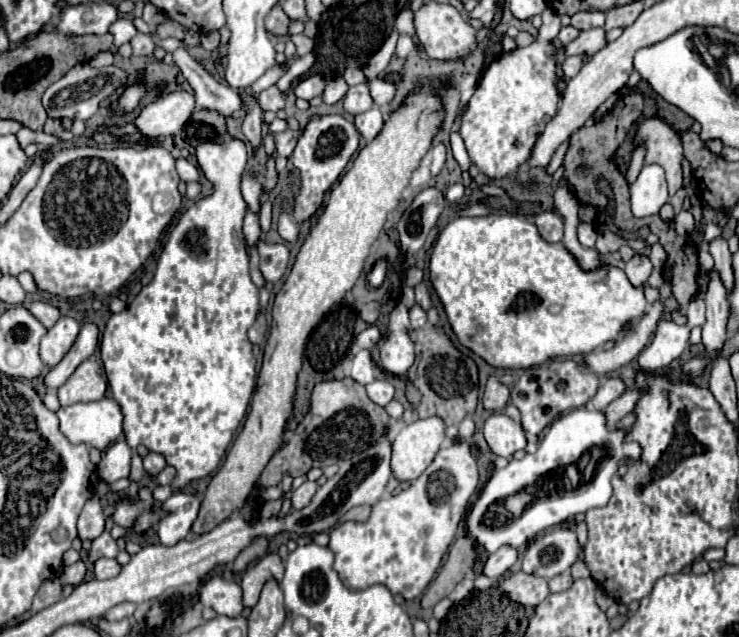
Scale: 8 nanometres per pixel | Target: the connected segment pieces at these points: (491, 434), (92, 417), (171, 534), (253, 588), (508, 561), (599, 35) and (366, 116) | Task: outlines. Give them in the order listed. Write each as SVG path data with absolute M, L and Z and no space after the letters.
M491 414L483 426L485 440L493 454L509 458L517 450L525 450L527 434L523 426L511 420L507 414Z
M113 398L65 406L57 410L57 416L61 420L61 432L73 444L83 442L97 450L105 450L123 432L123 416Z
M177 490L165 500L163 508L167 516L159 522L159 540L165 546L173 546L189 534L201 508L201 496Z
M267 554L265 558L261 558L259 562L251 564L247 568L247 572L243 574L243 580L241 580L241 588L243 588L243 604L253 608L259 600L259 594L263 590L263 586L269 582L269 580L277 580L281 582L283 578L283 560L279 554Z
M499 548L495 554L491 554L483 566L483 574L489 578L499 578L507 574L507 570L515 564L517 550L515 548Z
M593 28L587 32L581 32L573 42L565 44L565 56L575 56L575 54L595 54L605 46L605 30L603 28Z
M373 106L371 110L357 114L354 117L354 124L357 126L359 134L361 134L367 142L371 142L371 140L381 132L381 128L383 128L385 120L383 120L381 110L379 110L377 106Z

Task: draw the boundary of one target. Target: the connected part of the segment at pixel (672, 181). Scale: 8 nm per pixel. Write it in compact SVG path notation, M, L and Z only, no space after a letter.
M657 116L647 118L637 126L635 146L645 146L645 164L659 164L665 170L673 196L683 186L683 146L675 128Z

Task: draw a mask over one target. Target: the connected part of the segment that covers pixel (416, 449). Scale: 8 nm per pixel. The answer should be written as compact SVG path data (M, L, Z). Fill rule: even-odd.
M437 418L415 420L399 430L391 450L391 470L399 482L409 482L433 462L445 438L445 424Z

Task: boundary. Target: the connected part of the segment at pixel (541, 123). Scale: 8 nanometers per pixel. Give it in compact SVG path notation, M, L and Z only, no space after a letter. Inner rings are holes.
M545 8L541 16L543 24L531 46L503 54L485 70L475 94L469 100L469 110L461 120L459 132L465 140L471 162L477 164L477 168L489 178L509 176L527 162L537 136L553 118L559 104L551 40L557 38L561 20L551 8Z

